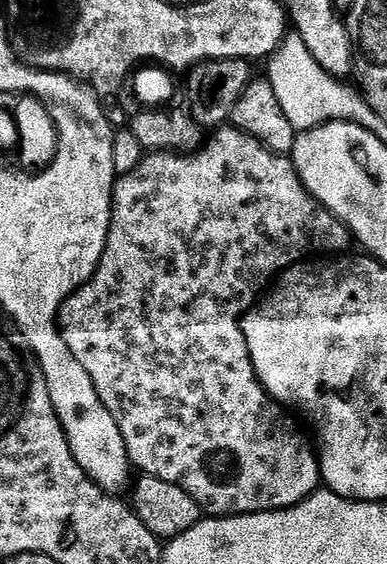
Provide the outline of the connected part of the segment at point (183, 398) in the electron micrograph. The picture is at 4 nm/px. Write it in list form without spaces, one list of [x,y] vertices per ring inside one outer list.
[[[233,126],[219,127],[211,136],[214,137],[210,141],[207,139],[197,150],[185,154],[150,152],[143,155],[140,166],[115,179],[104,254],[93,278],[63,302],[62,311],[58,313],[58,327],[76,362],[88,370],[88,378],[92,378],[92,386],[96,394],[100,394],[100,402],[104,402],[108,414],[116,418],[116,426],[120,426],[120,434],[124,438],[126,454],[139,473],[180,486],[207,517],[251,516],[257,512],[279,512],[291,508],[319,491],[320,460],[315,449],[313,452],[309,442],[298,433],[297,426],[285,416],[287,413],[283,405],[273,399],[258,381],[254,363],[248,354],[248,342],[242,333],[242,318],[279,274],[294,264],[303,263],[309,257],[306,256],[309,252],[315,252],[318,258],[327,254],[346,254],[352,245],[352,237],[342,221],[337,220],[331,212],[320,210],[310,191],[303,186],[289,155],[270,151],[259,140]]]

